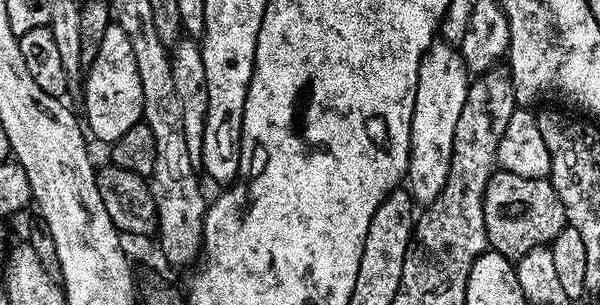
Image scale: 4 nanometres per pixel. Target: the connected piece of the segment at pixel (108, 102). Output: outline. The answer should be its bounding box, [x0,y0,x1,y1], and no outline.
[83,23,143,146]

